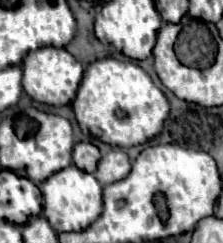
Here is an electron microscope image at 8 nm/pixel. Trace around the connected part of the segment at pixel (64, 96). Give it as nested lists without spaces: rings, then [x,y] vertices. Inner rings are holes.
[[[39,48],[25,56],[23,60],[23,88],[25,92],[43,104],[49,106],[65,106],[71,104],[75,98],[75,92],[79,88],[79,82],[83,78],[83,66],[79,60],[75,60],[65,48]]]

